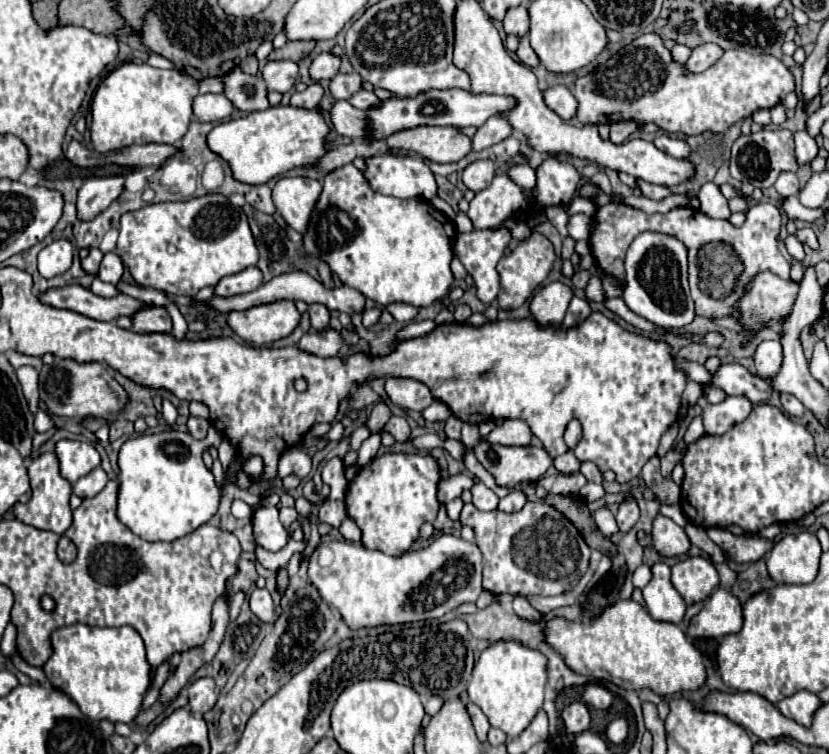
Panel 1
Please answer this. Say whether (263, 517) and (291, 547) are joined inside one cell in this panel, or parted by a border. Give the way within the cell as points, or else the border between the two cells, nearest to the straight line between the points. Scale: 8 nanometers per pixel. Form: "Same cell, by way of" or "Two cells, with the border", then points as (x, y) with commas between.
Two cells, with the border (255, 544), (261, 546), (262, 548), (265, 548), (270, 552), (277, 552), (282, 550), (282, 548), (284, 548), (287, 545), (290, 537)

